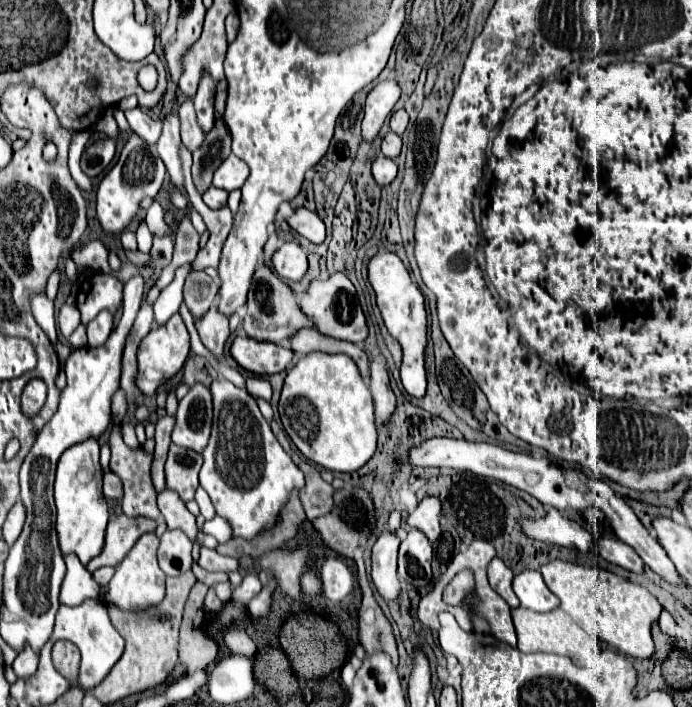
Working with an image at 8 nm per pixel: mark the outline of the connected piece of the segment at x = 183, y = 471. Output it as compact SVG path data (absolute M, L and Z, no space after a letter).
M171 443L169 457L165 463L167 487L177 491L183 501L191 501L199 487L199 469L203 465L203 457L197 451L189 451L185 447L177 447Z

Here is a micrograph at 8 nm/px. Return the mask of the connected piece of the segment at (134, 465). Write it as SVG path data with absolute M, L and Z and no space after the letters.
M117 427L111 429L109 445L111 445L111 471L121 477L123 489L125 489L125 495L123 495L123 501L121 501L123 513L127 513L129 517L143 515L143 517L149 517L149 519L157 521L161 517L161 513L159 513L157 503L155 503L157 491L153 487L153 481L151 481L151 459L153 459L153 455L147 453L147 451L143 451L143 447L137 447L137 449L127 447L123 443L121 433L119 433Z

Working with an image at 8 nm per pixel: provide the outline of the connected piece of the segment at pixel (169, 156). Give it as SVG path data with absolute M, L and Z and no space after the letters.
M167 115L163 121L163 133L157 143L159 157L163 159L167 173L171 177L173 187L183 191L183 167L181 167L181 157L179 157L179 147L181 147L181 135L179 135L179 119L177 115Z

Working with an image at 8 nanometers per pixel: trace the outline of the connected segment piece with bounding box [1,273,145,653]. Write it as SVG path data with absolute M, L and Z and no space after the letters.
M135 273L127 283L125 283L125 301L123 301L123 315L101 347L81 347L73 349L71 355L67 357L65 363L65 373L67 373L67 385L61 393L61 403L57 413L51 417L51 421L45 423L45 427L39 431L29 455L25 457L19 479L21 479L21 501L27 511L27 519L23 525L23 531L19 539L11 545L9 557L5 561L5 575L3 575L3 607L1 607L1 637L15 649L21 651L25 643L31 643L31 647L39 653L45 641L49 639L53 625L55 625L55 613L59 609L59 587L65 577L65 561L61 557L61 549L57 543L57 531L55 531L55 503L53 503L53 475L55 475L55 465L65 449L69 449L75 443L81 443L89 437L99 437L111 423L111 397L119 389L119 375L121 375L121 353L125 347L125 337L129 329L133 327L133 321L137 317L139 305L143 301L143 285L145 279L141 273Z

